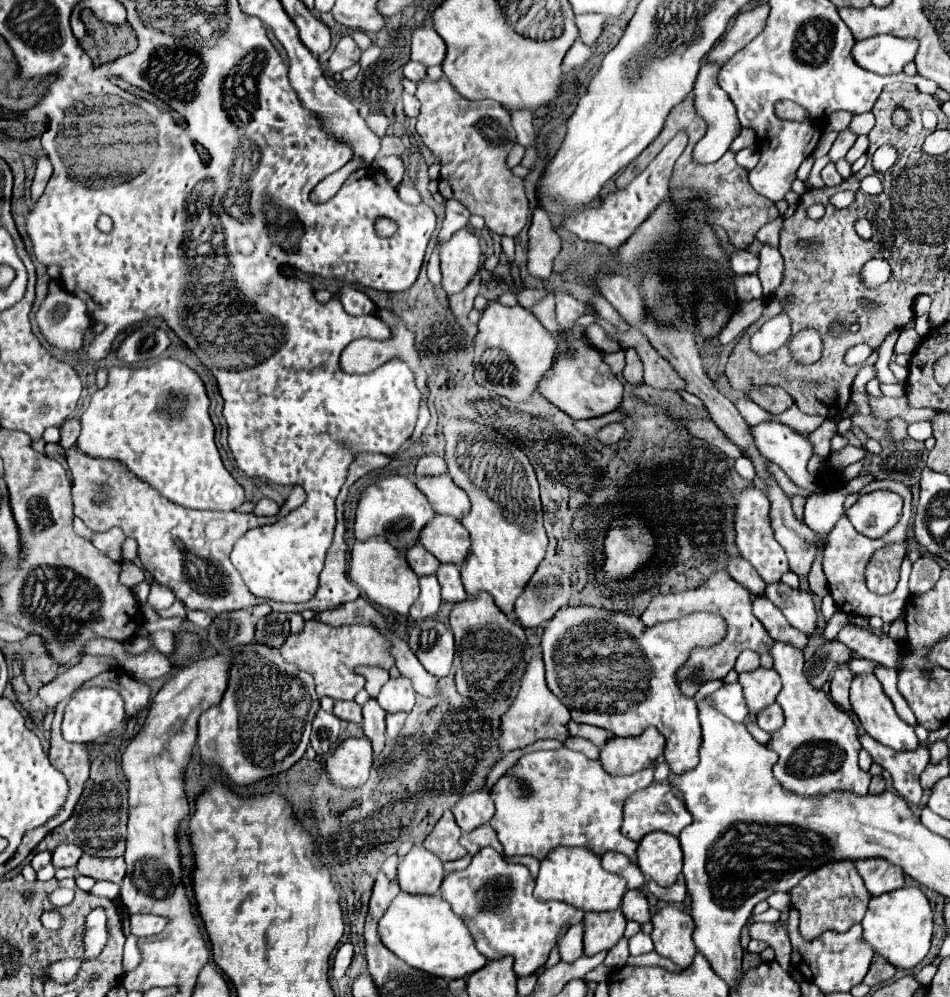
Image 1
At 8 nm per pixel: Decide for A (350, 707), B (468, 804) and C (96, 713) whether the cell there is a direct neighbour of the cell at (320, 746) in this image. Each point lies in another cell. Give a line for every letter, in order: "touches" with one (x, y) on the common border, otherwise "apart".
A: touches (338, 717)
B: apart
C: apart

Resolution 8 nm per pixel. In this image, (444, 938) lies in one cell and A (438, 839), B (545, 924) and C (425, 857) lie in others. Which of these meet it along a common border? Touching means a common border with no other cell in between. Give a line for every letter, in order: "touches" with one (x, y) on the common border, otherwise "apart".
A: apart
B: touches (465, 923)
C: touches (418, 893)

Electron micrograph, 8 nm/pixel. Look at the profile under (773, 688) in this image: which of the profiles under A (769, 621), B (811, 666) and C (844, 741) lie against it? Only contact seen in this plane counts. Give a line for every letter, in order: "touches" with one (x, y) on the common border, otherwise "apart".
A: apart
B: apart
C: touches (780, 680)

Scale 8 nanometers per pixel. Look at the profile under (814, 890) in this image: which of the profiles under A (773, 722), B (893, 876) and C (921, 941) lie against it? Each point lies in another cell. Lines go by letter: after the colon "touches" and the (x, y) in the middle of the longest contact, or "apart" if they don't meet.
A: apart
B: touches (862, 880)
C: touches (866, 909)

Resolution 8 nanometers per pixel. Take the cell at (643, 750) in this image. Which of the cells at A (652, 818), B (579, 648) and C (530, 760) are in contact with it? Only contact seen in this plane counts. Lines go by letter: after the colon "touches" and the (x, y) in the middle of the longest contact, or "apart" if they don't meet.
A: apart
B: touches (642, 731)
C: touches (621, 775)

